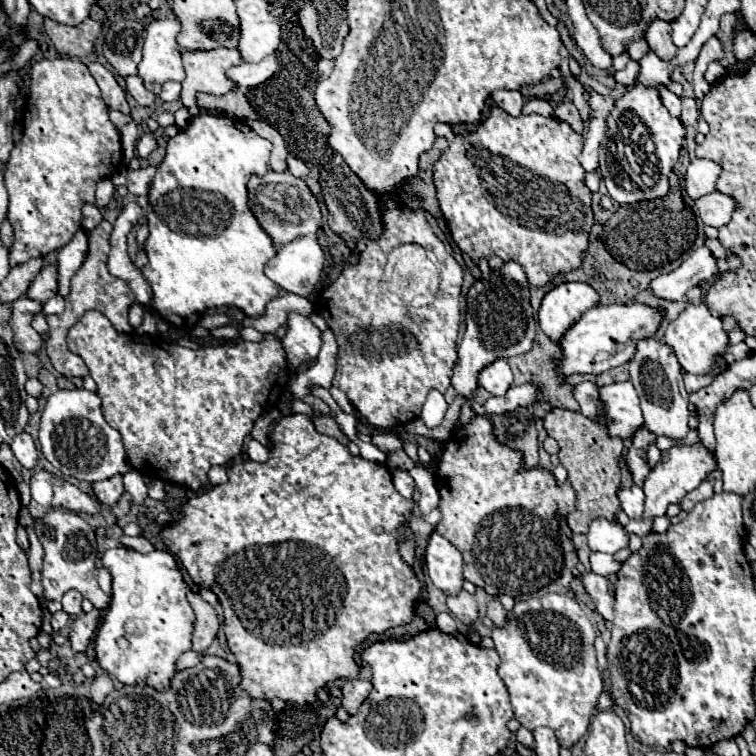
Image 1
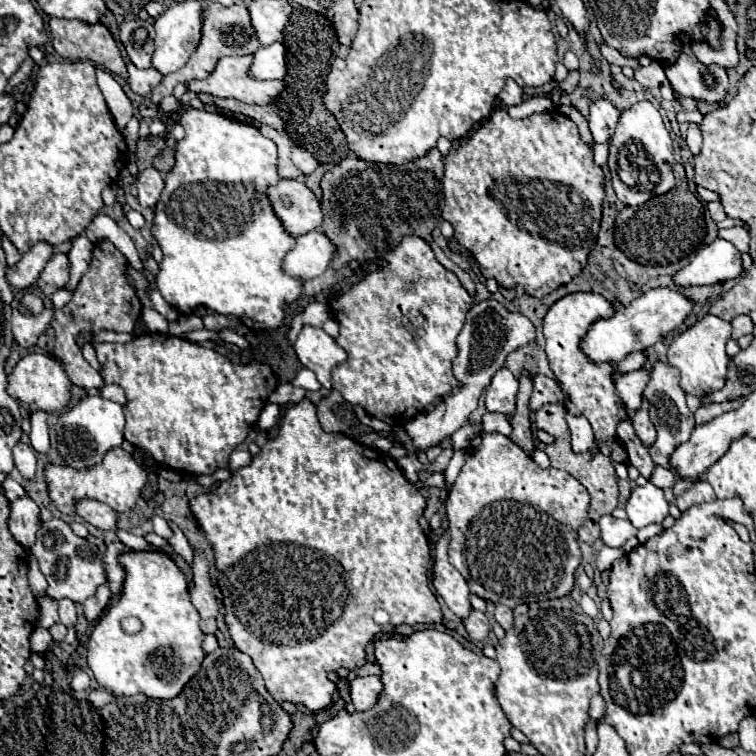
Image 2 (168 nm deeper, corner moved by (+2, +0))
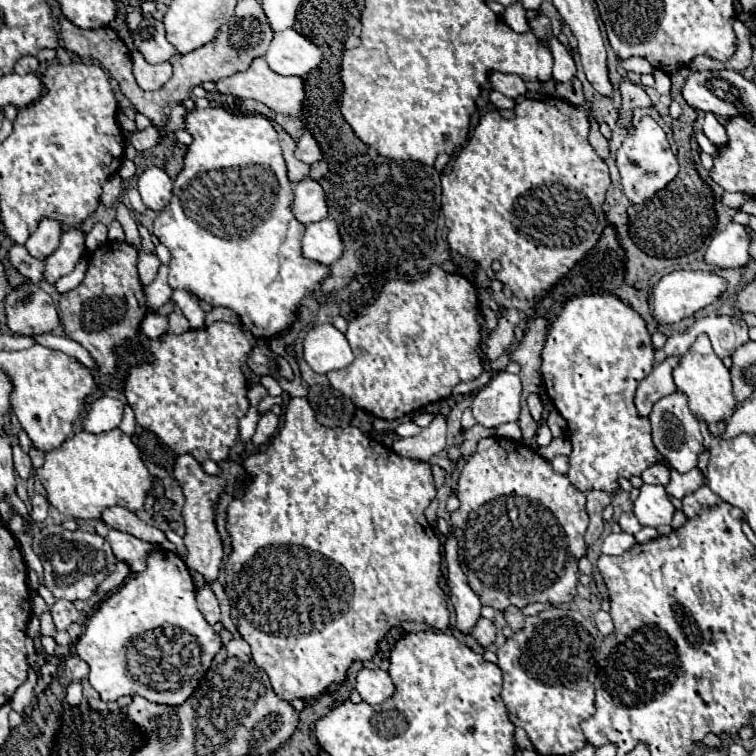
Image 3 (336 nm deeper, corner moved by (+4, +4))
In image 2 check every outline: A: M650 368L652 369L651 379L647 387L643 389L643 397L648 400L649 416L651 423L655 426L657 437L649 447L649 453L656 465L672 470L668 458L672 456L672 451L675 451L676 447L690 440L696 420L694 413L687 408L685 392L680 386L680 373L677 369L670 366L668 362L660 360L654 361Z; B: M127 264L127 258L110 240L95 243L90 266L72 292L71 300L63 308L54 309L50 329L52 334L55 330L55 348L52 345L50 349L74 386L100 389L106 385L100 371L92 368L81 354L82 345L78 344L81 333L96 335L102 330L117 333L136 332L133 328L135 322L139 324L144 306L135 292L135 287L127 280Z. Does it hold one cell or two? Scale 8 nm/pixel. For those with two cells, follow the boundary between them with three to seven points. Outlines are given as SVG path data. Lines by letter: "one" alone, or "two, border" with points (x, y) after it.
A: one
B: one

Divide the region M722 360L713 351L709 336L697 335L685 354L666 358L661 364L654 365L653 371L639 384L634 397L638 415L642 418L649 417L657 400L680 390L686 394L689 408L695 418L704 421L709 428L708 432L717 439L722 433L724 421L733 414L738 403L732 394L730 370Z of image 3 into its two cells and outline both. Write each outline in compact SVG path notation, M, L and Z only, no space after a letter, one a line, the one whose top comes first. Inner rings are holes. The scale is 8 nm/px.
M707 334L697 335L685 354L680 356L677 366L672 371L672 378L676 390L686 394L689 408L695 418L704 421L709 428L709 433L717 439L722 433L724 421L733 414L738 401L732 394L730 370L722 362L715 351Z
M673 356L666 358L661 364L654 365L653 371L639 384L634 397L634 405L640 417L649 417L657 400L675 392L672 371L679 359L680 357Z

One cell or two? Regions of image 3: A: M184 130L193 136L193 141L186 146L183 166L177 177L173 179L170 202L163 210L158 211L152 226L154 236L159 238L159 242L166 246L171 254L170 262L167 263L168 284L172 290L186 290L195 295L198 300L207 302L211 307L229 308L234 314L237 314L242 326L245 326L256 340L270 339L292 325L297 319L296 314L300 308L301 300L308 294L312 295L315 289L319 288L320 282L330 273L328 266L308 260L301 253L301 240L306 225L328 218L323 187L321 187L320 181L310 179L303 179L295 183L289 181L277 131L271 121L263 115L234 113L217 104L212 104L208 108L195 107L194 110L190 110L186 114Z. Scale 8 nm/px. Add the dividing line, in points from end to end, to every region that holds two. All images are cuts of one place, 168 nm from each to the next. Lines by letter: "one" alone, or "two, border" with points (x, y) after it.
A: two, border (292, 183), (292, 198), (289, 201), (289, 209), (292, 215), (305, 225)

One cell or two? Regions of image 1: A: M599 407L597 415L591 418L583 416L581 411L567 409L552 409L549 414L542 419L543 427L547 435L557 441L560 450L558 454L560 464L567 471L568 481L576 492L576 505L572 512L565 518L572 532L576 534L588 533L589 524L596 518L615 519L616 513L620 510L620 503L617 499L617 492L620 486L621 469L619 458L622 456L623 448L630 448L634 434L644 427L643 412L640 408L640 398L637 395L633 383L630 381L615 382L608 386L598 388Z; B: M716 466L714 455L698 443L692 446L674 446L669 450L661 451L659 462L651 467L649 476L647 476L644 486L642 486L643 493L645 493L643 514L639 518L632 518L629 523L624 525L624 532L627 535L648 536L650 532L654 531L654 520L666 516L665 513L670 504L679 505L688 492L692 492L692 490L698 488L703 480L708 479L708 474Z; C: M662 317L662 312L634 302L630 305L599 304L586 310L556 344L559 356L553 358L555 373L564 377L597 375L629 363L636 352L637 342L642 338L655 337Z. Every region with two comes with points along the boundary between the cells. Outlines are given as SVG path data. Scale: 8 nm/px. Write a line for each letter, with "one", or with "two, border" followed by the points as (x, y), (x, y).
A: two, border (592, 419), (601, 425), (610, 436), (618, 437), (626, 447)
B: one
C: one

